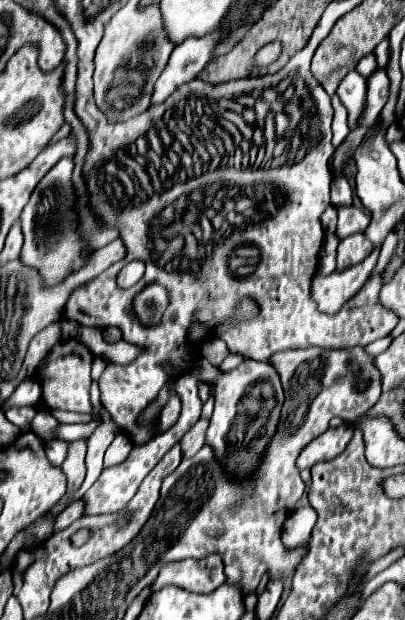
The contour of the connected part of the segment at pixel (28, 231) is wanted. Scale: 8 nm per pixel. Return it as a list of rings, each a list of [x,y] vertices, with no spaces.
[[[63,157],[39,181],[39,185],[35,187],[35,193],[31,193],[31,199],[21,213],[21,225],[25,235],[21,261],[25,265],[37,267],[47,285],[59,283],[67,273],[79,269],[83,259],[87,257],[85,245],[79,241],[79,235],[77,235],[77,221],[73,213],[75,197],[71,187],[71,171],[73,171],[73,159]]]

